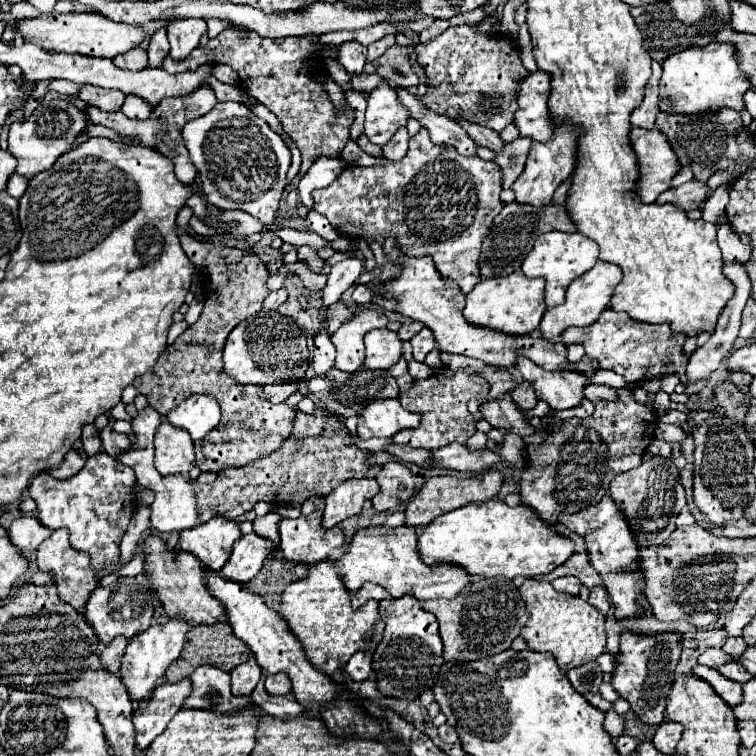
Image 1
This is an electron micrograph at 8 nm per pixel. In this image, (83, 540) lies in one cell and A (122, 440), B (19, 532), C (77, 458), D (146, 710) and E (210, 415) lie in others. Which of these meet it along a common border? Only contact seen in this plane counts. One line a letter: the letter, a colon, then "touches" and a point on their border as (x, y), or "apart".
A: touches (109, 455)
B: touches (43, 524)
C: touches (68, 477)
D: apart
E: apart

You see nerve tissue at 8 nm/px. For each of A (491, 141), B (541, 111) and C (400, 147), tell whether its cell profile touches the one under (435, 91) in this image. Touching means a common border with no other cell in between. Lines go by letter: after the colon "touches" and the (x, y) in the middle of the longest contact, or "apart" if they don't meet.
A: touches (478, 124)
B: touches (516, 97)
C: apart

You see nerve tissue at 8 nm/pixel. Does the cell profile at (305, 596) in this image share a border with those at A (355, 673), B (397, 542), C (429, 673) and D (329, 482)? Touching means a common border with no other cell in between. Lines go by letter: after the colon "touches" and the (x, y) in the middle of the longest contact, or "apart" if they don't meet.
A: touches (355, 653)
B: touches (340, 578)
C: touches (383, 626)
D: apart

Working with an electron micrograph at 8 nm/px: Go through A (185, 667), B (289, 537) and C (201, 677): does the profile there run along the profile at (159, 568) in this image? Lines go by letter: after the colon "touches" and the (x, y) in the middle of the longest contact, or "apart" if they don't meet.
A: touches (206, 624)
B: apart
C: apart

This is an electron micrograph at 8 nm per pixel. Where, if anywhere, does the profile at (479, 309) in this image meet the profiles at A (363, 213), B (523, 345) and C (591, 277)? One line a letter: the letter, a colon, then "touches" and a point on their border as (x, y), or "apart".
A: touches (473, 288)
B: touches (487, 327)
C: touches (542, 317)

